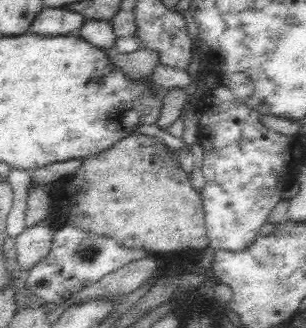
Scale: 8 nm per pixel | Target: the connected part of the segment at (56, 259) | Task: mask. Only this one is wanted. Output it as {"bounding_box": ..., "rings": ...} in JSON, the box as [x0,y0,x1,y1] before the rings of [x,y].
{"bounding_box":[22,222,147,307],"rings":[[[64,222],[55,229],[49,251],[31,266],[28,274],[22,275],[23,288],[29,290],[29,294],[37,296],[38,300],[44,302],[43,304],[53,307],[62,304],[85,286],[98,282],[128,261],[141,259],[147,255],[143,248],[142,250],[126,248],[106,235],[86,232],[72,223]]]}

